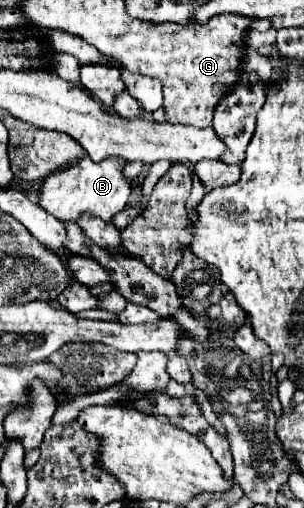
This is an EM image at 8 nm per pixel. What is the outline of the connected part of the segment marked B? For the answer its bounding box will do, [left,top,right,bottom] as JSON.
[39,158,131,222]

